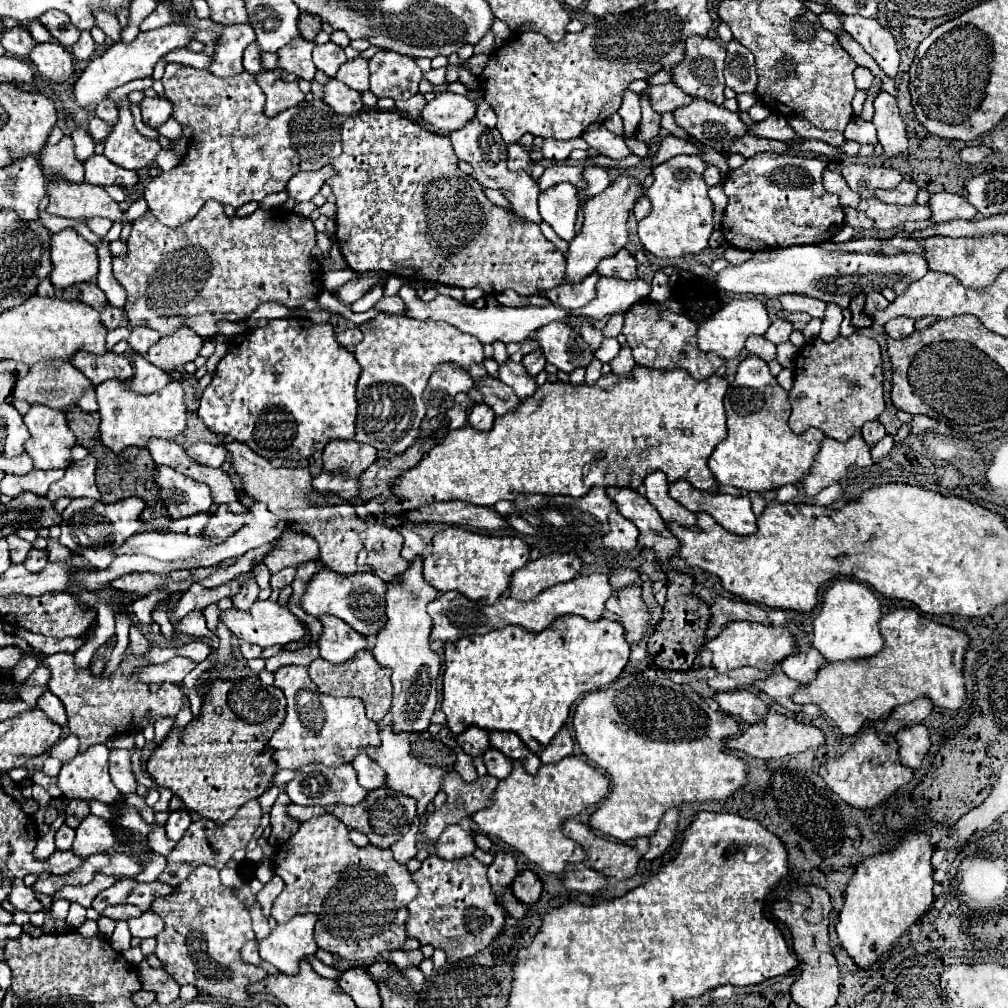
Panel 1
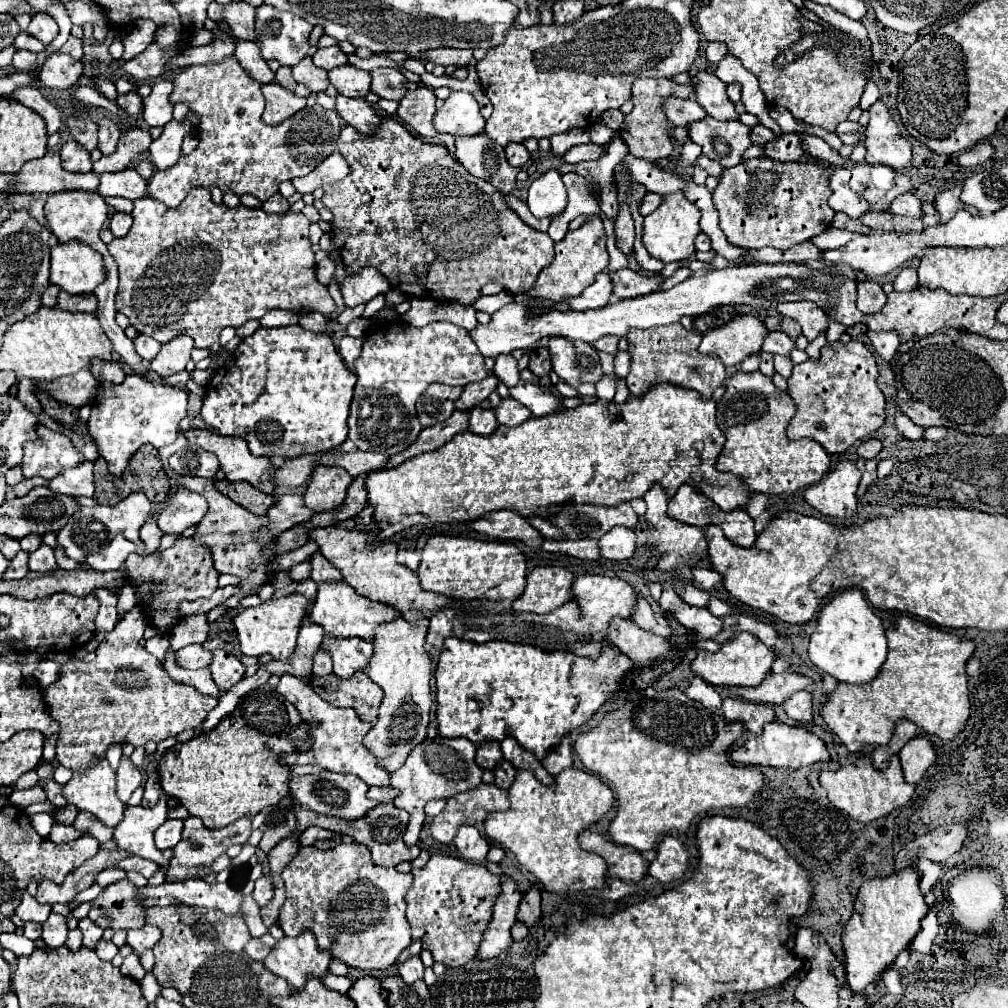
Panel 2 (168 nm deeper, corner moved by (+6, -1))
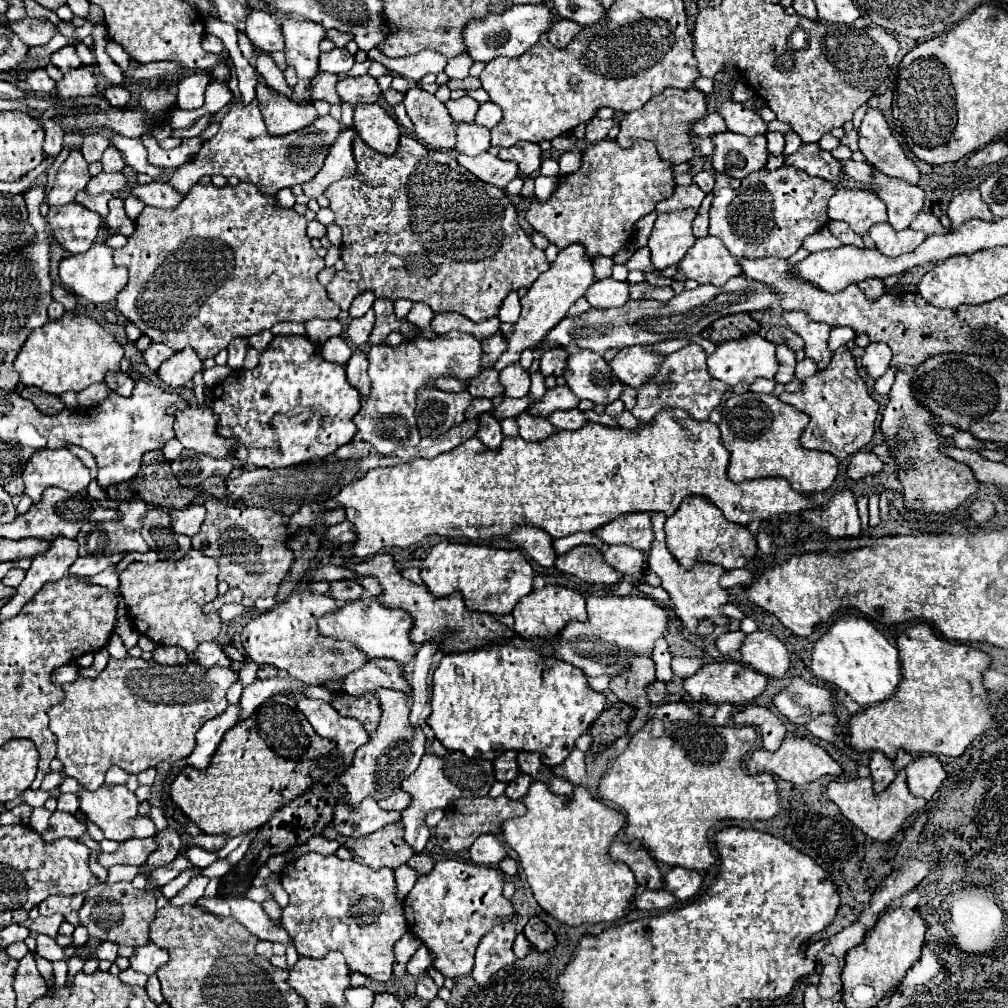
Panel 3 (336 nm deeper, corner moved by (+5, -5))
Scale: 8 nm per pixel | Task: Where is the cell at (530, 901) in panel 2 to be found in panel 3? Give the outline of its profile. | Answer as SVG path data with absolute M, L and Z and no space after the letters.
M539 916L529 918L529 922L523 928L523 934L537 950L547 950L547 948L555 946L555 936L553 936L551 928Z

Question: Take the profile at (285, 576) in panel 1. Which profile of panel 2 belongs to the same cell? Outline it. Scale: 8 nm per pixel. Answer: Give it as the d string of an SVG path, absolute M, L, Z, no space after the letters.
M302 562L302 564L292 566L292 570L290 570L290 578L296 580L296 582L302 582L302 580L310 578L310 564L308 564L308 562Z

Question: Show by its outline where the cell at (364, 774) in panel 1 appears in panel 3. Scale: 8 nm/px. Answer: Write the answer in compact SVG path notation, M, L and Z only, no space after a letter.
M401 790L401 792L397 792L397 794L389 796L389 798L383 798L383 800L379 800L377 804L379 804L383 810L397 810L397 812L401 812L403 808L407 808L407 806L409 806L409 802L411 802L409 794Z

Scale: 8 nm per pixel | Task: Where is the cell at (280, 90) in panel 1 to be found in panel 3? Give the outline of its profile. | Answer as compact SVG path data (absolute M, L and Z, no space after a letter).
M263 82L257 84L257 100L259 100L259 110L263 114L267 130L273 136L281 136L281 134L289 134L299 128L305 128L317 118L317 110L313 108L313 104L299 104L267 88Z

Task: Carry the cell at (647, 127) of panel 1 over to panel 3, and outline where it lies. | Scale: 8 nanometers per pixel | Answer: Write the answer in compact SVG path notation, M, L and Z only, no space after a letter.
M667 88L661 94L653 96L643 108L631 112L621 122L621 132L617 136L617 144L623 148L631 148L641 140L649 140L655 144L659 156L671 164L687 162L693 156L695 140L691 136L691 124L707 114L705 94L699 90L673 90Z

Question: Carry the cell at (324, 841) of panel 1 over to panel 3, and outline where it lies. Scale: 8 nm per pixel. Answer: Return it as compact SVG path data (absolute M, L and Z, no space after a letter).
M309 852L287 862L281 884L289 894L281 924L301 956L323 958L327 952L339 950L351 972L361 972L377 982L393 976L393 946L409 928L391 868L371 870L357 860Z

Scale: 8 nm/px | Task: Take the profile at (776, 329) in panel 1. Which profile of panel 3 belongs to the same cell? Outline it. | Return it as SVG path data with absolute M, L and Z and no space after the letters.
M779 344L777 346L777 362L779 362L779 370L775 374L775 382L787 384L795 372L795 364L797 364L795 352L791 348L787 348L785 344Z

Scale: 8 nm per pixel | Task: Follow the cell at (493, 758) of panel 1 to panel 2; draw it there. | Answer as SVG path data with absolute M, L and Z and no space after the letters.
M502 760L502 762L496 766L496 770L494 770L496 786L498 786L498 788L502 788L502 790L508 790L508 788L510 788L510 784L514 782L516 774L518 774L518 770L516 770L508 760Z

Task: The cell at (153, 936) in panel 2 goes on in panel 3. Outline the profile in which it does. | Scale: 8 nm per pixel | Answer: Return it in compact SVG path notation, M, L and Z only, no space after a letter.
M149 942L145 946L135 948L135 952L129 960L131 960L133 970L143 972L143 974L153 974L153 972L157 972L157 968L161 964L165 964L169 960L169 956L167 956L165 948L159 948L157 944Z

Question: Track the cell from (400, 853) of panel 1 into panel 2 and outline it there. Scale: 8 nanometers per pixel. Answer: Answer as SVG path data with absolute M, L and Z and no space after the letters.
M438 736L438 740L424 740L422 744L418 744L406 758L406 764L394 774L390 774L390 784L402 792L394 800L394 804L396 808L404 808L410 814L410 822L404 834L404 842L408 846L414 846L418 842L418 834L424 824L424 804L428 800L432 798L446 800L458 792L466 792L482 784L484 770L476 762L472 762L474 756L476 756L476 746L470 744L470 740L462 738L444 740Z

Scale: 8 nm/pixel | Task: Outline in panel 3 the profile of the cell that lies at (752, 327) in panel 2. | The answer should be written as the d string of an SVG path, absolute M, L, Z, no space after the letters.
M751 332L739 340L727 340L717 346L713 354L707 356L709 374L717 380L723 380L729 386L739 384L741 380L753 384L757 378L773 378L777 372L777 358L775 358L775 344L765 340L763 336Z

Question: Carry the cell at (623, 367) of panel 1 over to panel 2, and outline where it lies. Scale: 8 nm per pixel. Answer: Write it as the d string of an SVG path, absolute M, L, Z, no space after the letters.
M618 352L616 358L614 358L614 368L616 368L616 374L620 378L626 378L626 374L630 372L630 354L628 352Z

